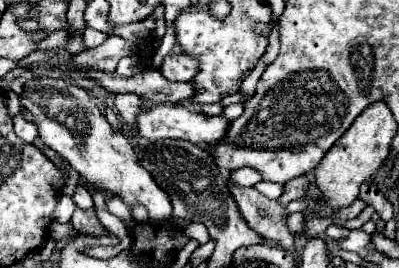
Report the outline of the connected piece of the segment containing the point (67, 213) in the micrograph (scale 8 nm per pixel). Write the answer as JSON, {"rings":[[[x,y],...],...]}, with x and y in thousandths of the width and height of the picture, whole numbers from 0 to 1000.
{"rings":[[[150,720],[150,728],[155,735],[150,735],[150,765],[140,772],[140,825],[145,832],[170,832],[180,795],[185,795],[185,780],[190,780],[190,765],[185,765],[180,735],[165,735],[160,720]]]}

